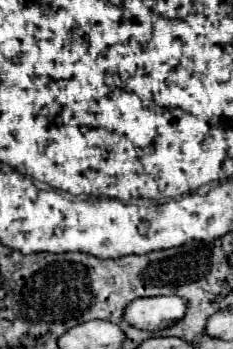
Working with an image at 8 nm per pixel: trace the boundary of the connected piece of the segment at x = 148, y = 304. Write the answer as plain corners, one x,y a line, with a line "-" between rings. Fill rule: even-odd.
147,297
131,301
125,311
123,319
143,331
159,331
171,327
185,315
185,301
179,297

